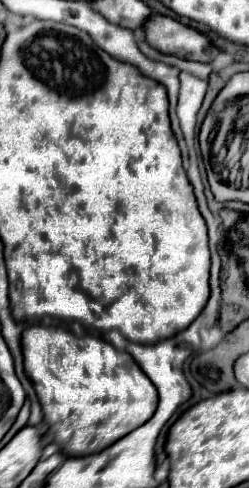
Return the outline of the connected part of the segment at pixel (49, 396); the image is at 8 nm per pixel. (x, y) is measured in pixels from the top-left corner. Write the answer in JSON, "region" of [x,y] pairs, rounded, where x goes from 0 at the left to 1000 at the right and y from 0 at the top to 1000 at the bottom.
{"region":[[[116,668],[84,684],[92,754],[133,783],[141,807],[173,840],[173,865],[197,869],[197,885],[221,893],[245,926],[269,934],[349,934],[406,926],[462,902],[494,898],[550,873],[582,869],[631,836],[631,799],[574,758],[542,746],[510,721],[454,713],[430,697],[382,689],[309,693],[277,676],[221,668]]]}

